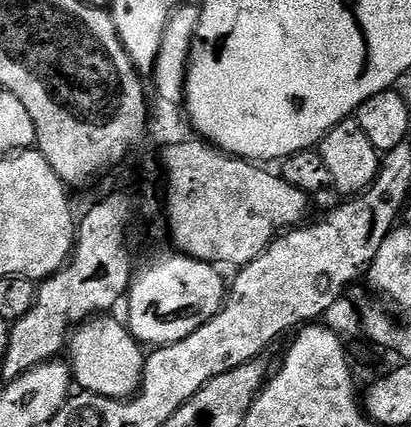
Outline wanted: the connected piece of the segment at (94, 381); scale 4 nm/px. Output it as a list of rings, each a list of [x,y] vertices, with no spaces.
[[[100,315],[84,321],[70,334],[69,353],[70,349],[71,375],[82,392],[96,393],[118,401],[130,399],[139,392],[147,362],[145,349],[120,318],[118,321],[115,315]]]

